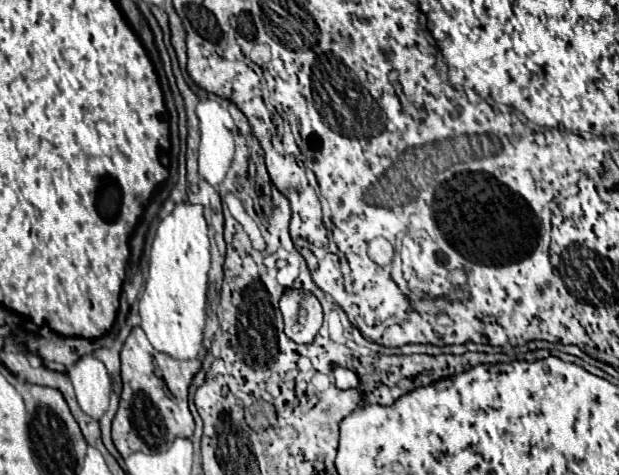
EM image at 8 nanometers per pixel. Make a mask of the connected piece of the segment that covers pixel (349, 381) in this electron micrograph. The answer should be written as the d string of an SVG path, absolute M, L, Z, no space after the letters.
M335 368L333 372L335 376L335 384L341 388L341 390L349 390L349 388L355 388L361 392L361 380L355 372L347 370L347 368Z

